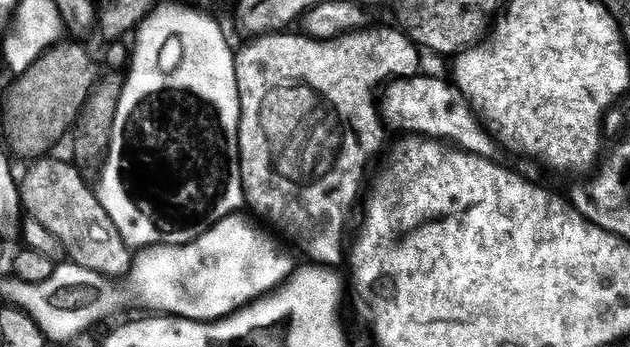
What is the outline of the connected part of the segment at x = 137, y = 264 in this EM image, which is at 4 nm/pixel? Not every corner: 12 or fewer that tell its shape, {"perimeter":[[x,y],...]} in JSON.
{"perimeter":[[234,213],[181,246],[138,250],[130,297],[222,319],[295,262]]}

